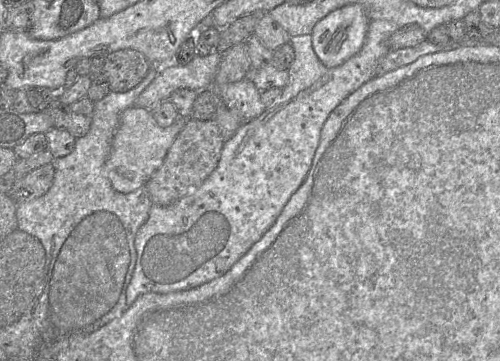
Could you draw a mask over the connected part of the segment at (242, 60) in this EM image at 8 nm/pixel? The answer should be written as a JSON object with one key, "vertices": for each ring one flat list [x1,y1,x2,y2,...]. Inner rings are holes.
{"vertices":[[246,43,237,44,222,54,213,85,238,82,247,78,252,69]]}

